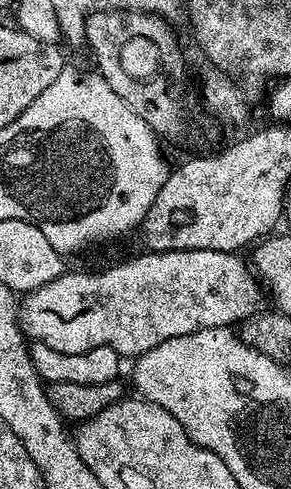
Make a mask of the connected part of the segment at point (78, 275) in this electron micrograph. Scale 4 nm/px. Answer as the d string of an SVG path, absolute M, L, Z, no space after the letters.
M142 250L139 256L134 256L131 260L126 260L123 264L114 264L111 268L106 268L103 272L73 272L67 270L60 278L40 286L35 292L27 292L20 300L20 323L22 331L31 341L52 346L52 350L60 350L60 354L84 354L93 348L108 346L116 350L120 358L137 358L148 350L160 346L160 342L180 338L184 334L192 334L200 328L229 328L241 325L242 321L249 316L257 316L263 311L262 296L264 300L264 288L260 283L253 267L249 263L242 261L241 255L232 252L221 252L220 250L172 250L171 252L151 252Z

